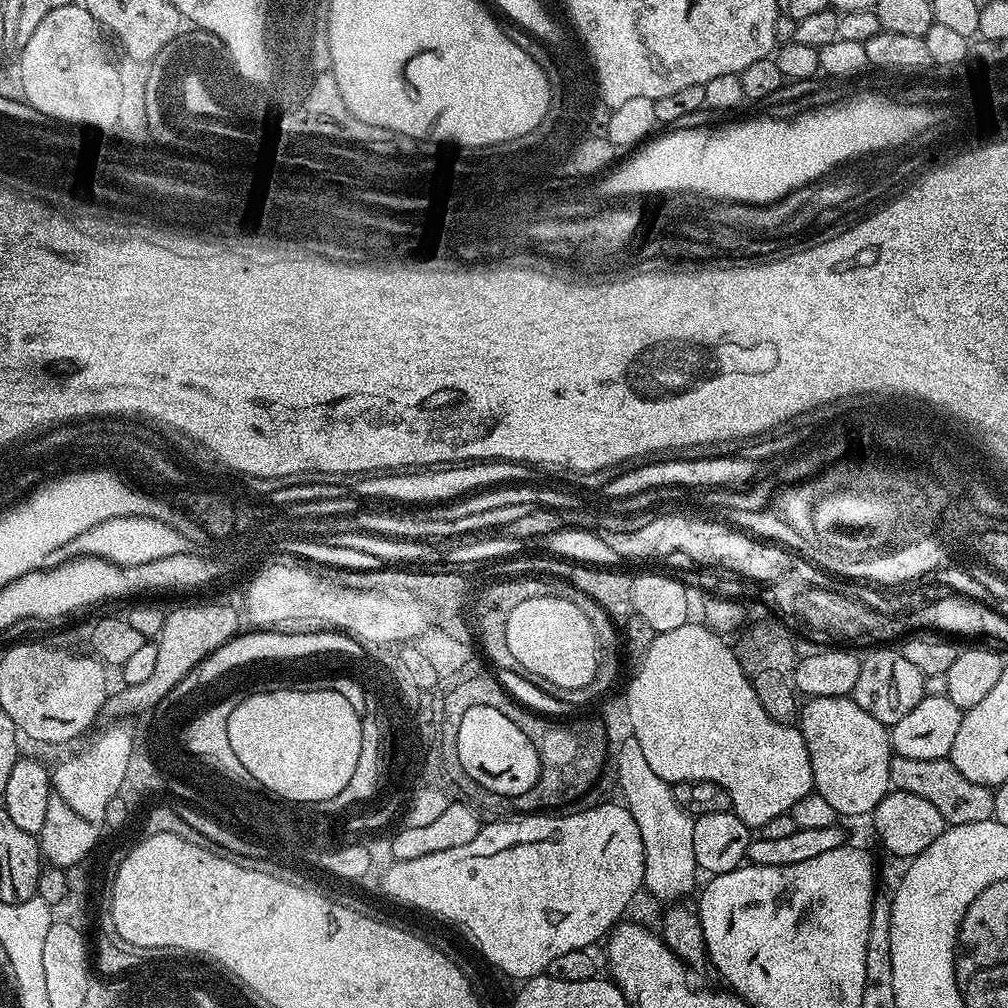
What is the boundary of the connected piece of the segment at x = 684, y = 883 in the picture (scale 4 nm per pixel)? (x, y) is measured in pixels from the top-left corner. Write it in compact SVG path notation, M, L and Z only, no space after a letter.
M635 738L622 743L614 752L615 758L623 803L630 810L634 822L638 822L638 834L642 834L644 888L656 900L683 901L684 895L692 887L697 887L693 817L674 802L672 785L650 770L650 762L646 762L646 754L642 754L642 746L638 746Z

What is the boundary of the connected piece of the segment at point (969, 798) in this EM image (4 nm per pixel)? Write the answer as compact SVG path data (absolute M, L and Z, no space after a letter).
M893 755L890 762L890 785L898 791L916 794L942 814L945 825L986 822L994 817L994 791L978 782L970 782L945 758L906 758Z

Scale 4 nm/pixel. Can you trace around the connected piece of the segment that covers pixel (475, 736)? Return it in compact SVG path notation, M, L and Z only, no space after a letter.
M479 708L478 711L469 710L468 716L464 714L462 717L462 726L460 727L460 756L462 757L462 762L464 764L468 764L469 772L474 773L474 782L476 783L476 785L480 782L483 782L484 785L488 788L497 788L497 790L503 797L508 796L508 798L514 798L518 795L526 793L526 791L529 791L534 786L536 779L539 778L540 764L538 754L534 750L534 747L528 747L526 740L527 738L521 736L519 730L513 727L510 721L504 720L498 714L493 714L492 708Z

